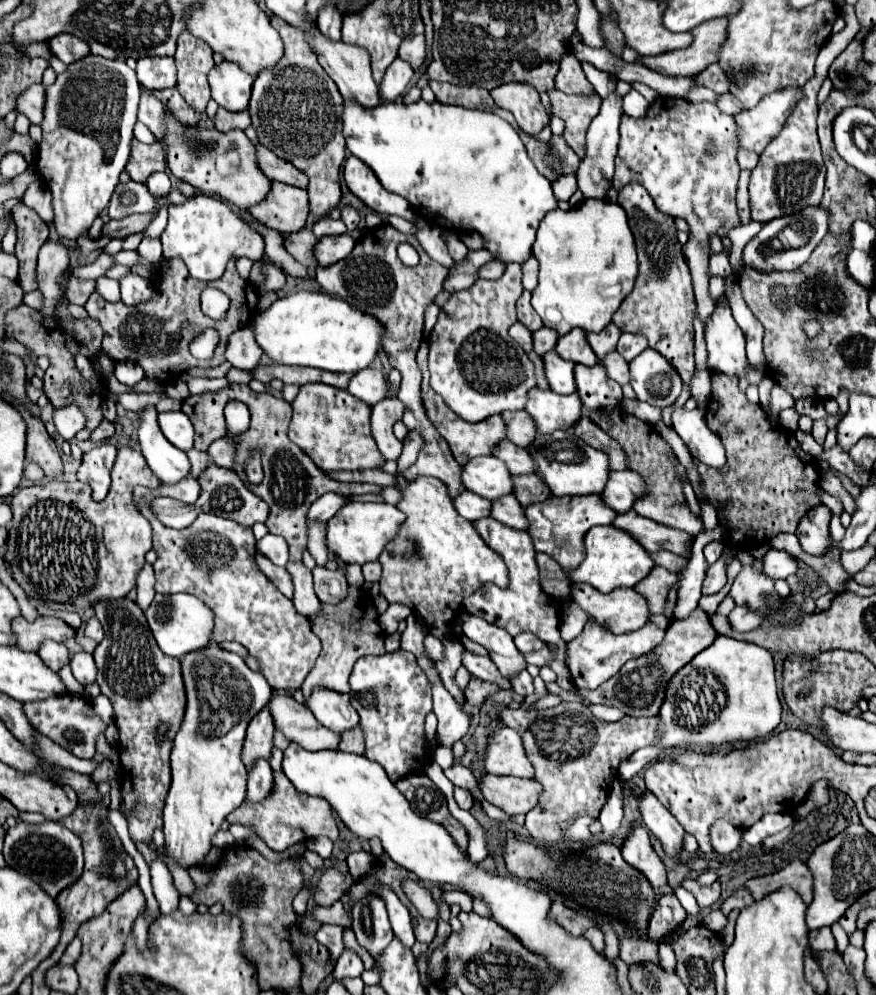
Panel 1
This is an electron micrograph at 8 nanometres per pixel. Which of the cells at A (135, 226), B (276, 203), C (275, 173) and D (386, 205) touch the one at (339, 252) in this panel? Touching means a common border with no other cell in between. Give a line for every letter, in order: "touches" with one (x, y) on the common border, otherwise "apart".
A: apart
B: apart
C: apart
D: apart

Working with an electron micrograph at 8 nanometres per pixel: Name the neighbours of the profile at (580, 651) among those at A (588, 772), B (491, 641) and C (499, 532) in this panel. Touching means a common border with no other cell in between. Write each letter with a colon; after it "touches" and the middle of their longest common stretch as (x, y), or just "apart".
A: apart
B: apart
C: touches (566, 653)

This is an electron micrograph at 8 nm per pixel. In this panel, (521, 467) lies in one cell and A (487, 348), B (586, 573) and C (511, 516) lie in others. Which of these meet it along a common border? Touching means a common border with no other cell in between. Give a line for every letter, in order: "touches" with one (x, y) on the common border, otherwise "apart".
A: apart
B: apart
C: apart

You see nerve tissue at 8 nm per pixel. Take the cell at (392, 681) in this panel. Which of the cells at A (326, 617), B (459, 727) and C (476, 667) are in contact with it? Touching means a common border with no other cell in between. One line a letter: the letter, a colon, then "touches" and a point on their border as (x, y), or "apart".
A: touches (355, 664)
B: touches (431, 696)
C: apart

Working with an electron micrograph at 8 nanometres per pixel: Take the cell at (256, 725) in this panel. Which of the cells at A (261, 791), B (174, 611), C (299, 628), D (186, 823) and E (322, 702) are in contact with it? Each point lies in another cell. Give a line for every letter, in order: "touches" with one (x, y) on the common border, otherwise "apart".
A: touches (257, 759)
B: apart
C: apart
D: touches (245, 734)
E: apart

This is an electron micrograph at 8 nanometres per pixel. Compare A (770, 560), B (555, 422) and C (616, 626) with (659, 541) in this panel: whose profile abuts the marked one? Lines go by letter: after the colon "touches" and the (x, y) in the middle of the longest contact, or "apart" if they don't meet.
A: apart
B: apart
C: apart

